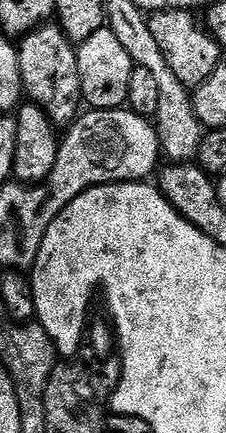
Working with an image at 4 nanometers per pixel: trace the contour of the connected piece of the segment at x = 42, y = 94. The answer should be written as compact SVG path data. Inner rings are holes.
M41 24L19 39L18 49L23 93L43 108L56 127L68 128L82 110L82 80L78 76L76 46L59 24Z

